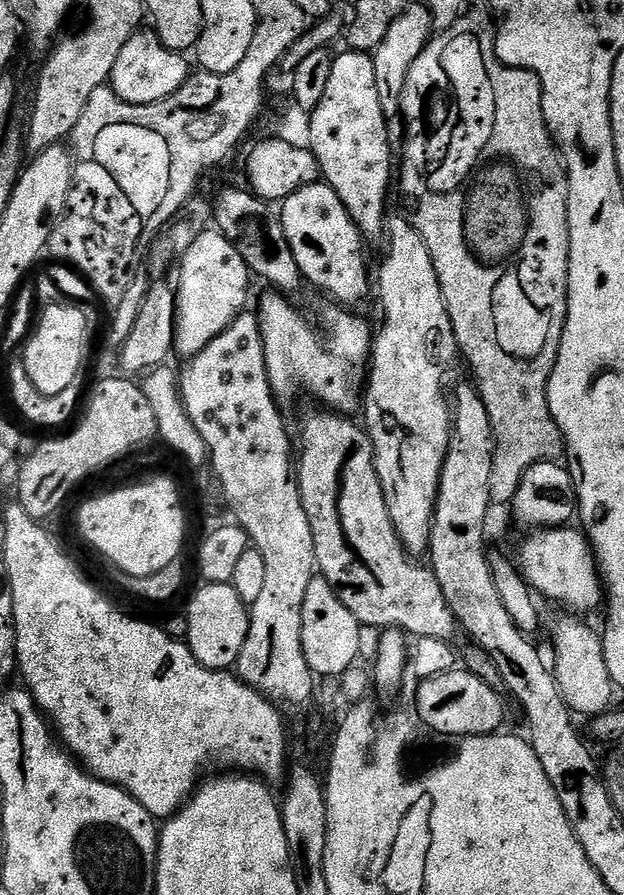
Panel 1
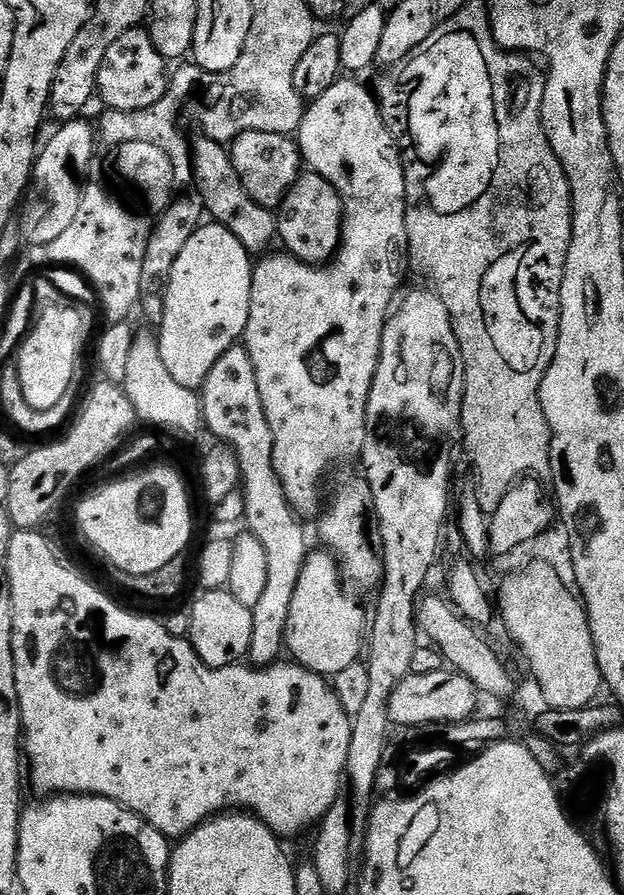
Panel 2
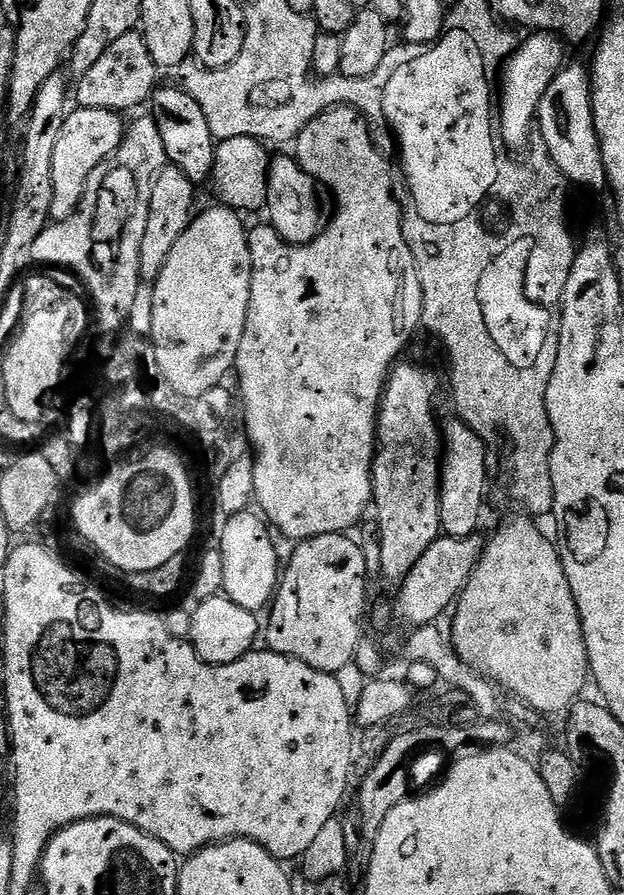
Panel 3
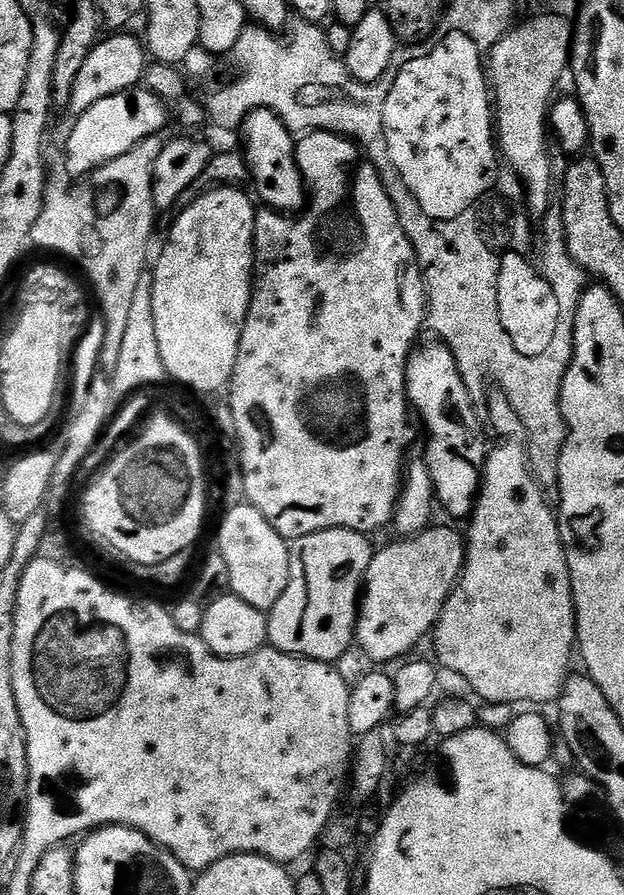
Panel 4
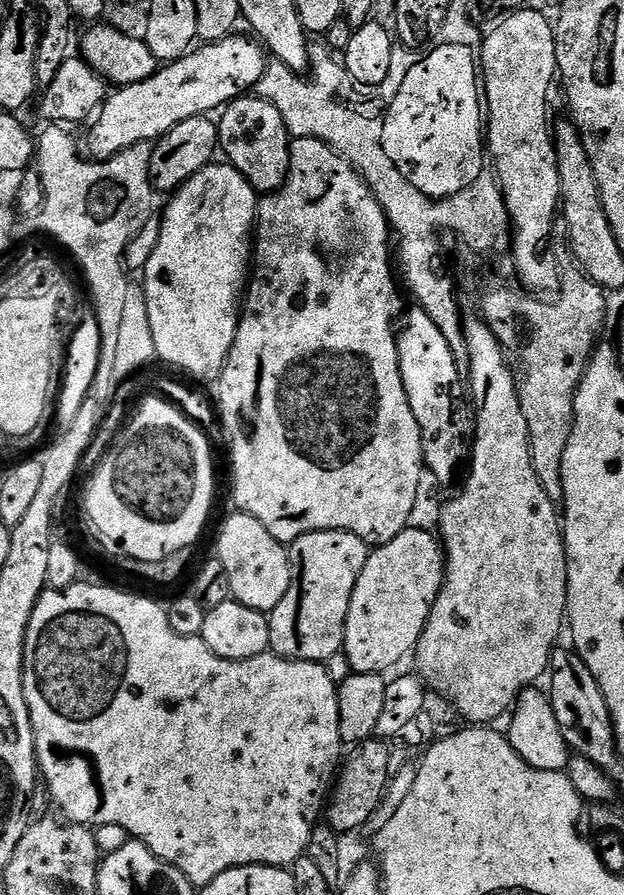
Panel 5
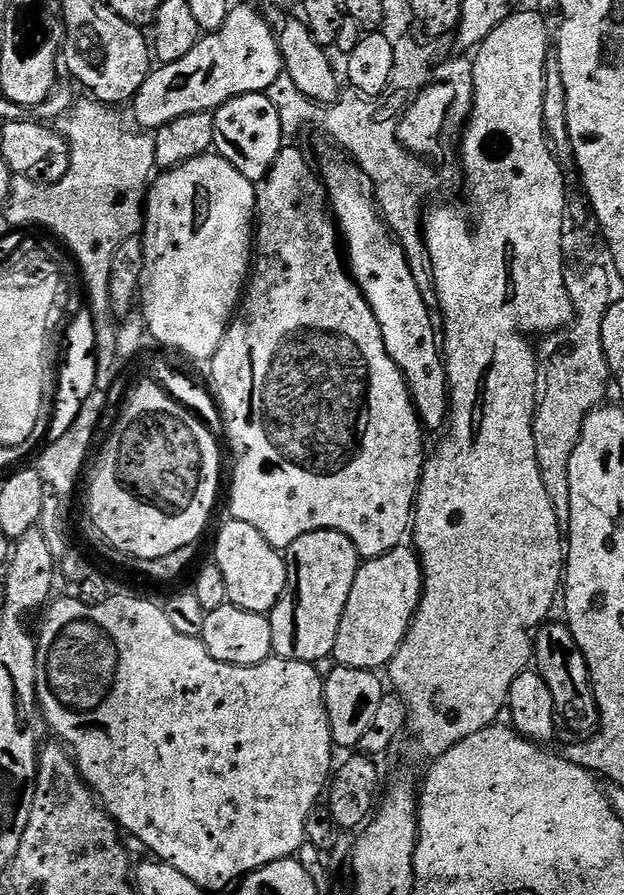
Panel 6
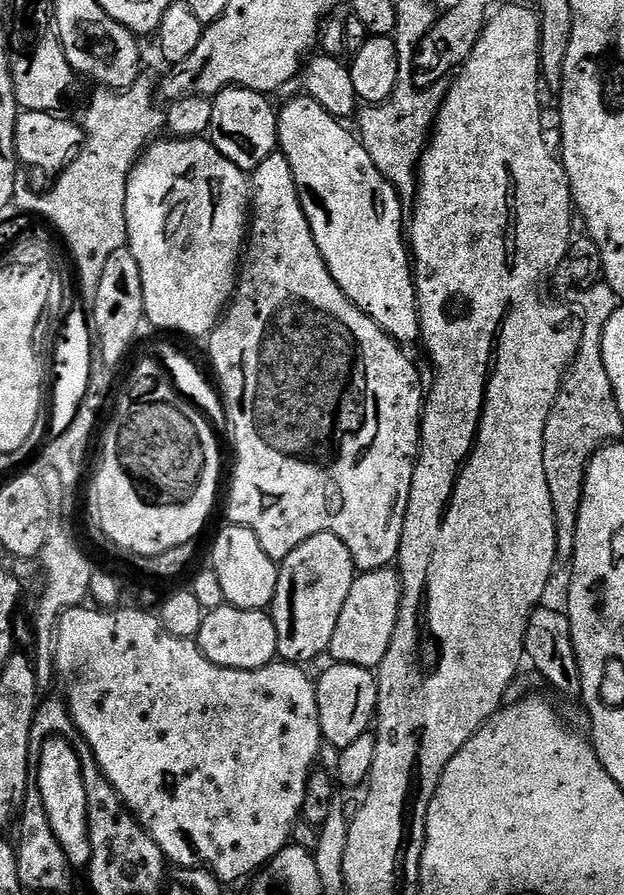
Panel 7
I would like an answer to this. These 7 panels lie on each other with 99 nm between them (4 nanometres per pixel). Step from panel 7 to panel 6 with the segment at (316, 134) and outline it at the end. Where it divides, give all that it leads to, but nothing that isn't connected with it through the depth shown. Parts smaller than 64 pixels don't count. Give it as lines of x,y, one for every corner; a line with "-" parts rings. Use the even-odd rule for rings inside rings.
339,155
326,157
318,164
318,171
328,190
330,211
346,253
346,267
378,318
386,354
390,354
398,370
402,370
421,425
425,429
443,429
450,415
448,375
444,369
438,328
432,325
433,309
426,306
422,290
418,290
414,274
410,274
402,246
392,237
376,207
376,193
366,174
347,155

